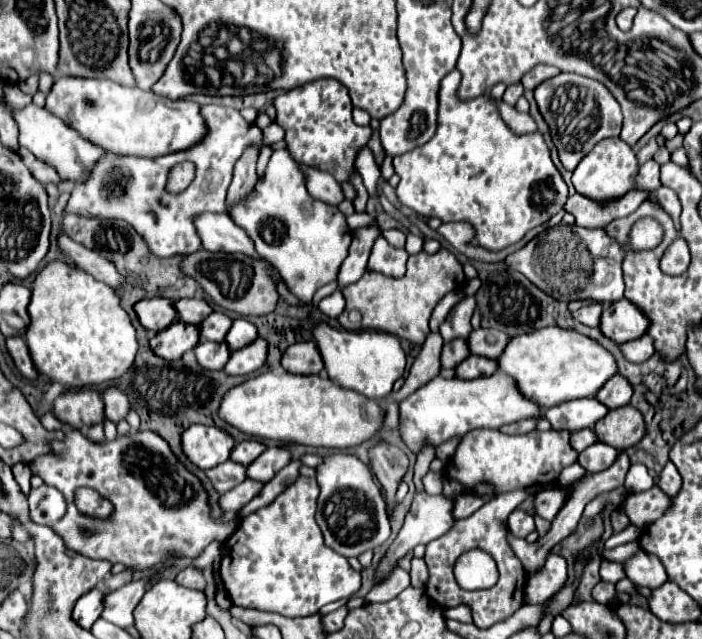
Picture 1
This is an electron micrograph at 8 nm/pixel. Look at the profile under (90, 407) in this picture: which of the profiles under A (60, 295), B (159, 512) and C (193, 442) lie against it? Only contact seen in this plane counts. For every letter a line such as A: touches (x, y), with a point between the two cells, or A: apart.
A: touches (79, 388)
B: touches (74, 427)
C: apart

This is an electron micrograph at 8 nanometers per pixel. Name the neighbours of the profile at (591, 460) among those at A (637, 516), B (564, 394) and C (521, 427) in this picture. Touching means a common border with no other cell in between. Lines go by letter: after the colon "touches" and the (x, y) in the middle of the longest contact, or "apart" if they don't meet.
A: apart
B: apart
C: apart

